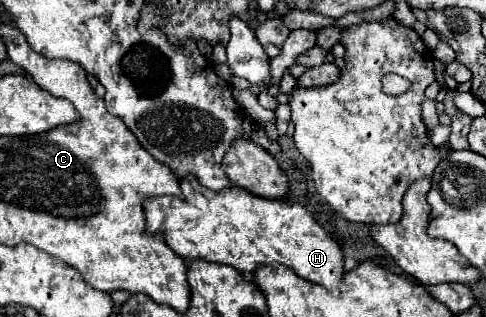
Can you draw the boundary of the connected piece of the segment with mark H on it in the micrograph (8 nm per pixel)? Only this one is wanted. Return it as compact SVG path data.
M196 176L180 180L186 200L172 196L148 198L144 212L148 228L162 232L166 244L184 260L206 260L232 266L252 274L260 266L284 264L300 278L320 284L332 292L340 290L344 278L344 254L338 242L312 218L312 214L288 200L262 200L244 188L220 192L204 188Z

